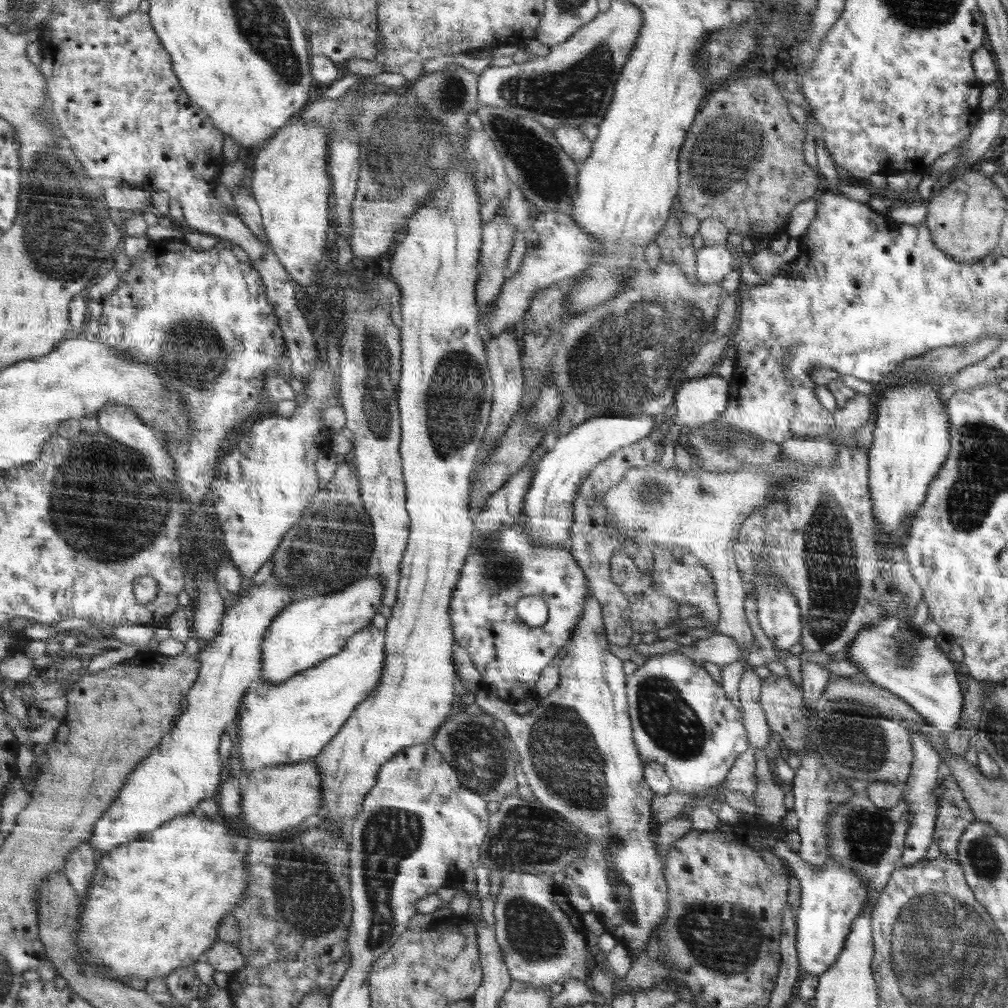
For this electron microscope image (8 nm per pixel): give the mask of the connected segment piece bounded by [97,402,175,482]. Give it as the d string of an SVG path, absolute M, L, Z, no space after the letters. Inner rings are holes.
M107 402L99 412L97 412L97 422L99 422L99 430L103 434L107 434L109 438L115 438L135 450L139 450L147 460L149 466L153 468L153 472L157 476L161 476L165 482L169 482L169 478L175 478L175 462L171 458L171 454L167 454L167 448L163 446L159 434L155 432L155 428L149 428L143 422L143 416L139 416L139 412L129 406L129 404L121 404L121 402Z

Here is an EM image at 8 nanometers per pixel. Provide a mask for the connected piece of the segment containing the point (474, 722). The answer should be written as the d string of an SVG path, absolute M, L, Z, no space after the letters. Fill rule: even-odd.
M465 712L455 714L451 720L443 724L443 728L435 734L435 748L443 754L443 758L457 770L461 782L479 792L499 792L507 796L485 796L489 802L503 802L511 794L515 794L519 786L515 762L513 762L513 740L495 728L497 716L467 716Z

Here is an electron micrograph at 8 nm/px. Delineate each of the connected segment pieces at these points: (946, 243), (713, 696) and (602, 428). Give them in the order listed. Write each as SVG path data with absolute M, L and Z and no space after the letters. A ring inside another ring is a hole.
M969 170L961 178L941 184L927 202L925 226L931 232L931 242L959 264L983 260L999 242L1005 216L1003 202L999 188L979 170Z
M681 654L649 656L645 664L639 666L631 676L625 676L625 692L631 720L631 738L637 756L643 760L643 764L659 764L671 780L673 792L695 796L719 786L731 764L747 748L745 730L741 726L741 712L731 706L731 700L723 696L723 690L711 680L709 674L705 674L703 668L695 666L693 660Z
M601 416L583 422L571 430L571 434L559 436L557 446L539 458L537 474L525 496L525 514L521 518L523 532L535 542L537 548L565 548L569 550L571 526L575 522L575 498L579 496L581 484L585 482L591 468L601 460L617 452L619 448L631 446L641 438L649 438L653 416Z

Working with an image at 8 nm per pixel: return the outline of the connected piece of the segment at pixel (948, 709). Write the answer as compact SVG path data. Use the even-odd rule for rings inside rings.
M887 612L883 618L871 620L863 630L859 630L859 634L855 634L855 638L843 650L847 654L845 660L855 664L857 670L863 674L863 678L873 688L883 688L883 690L895 694L897 698L907 702L919 716L923 716L927 720L927 724L931 724L941 734L949 736L953 730L959 728L959 718L961 718L961 710L963 710L959 684L955 680L951 662L937 650L937 644L933 642L933 638L925 638L921 634L921 628L911 626L911 622L913 620L911 620L909 612L907 612L907 616L903 616L899 612Z

